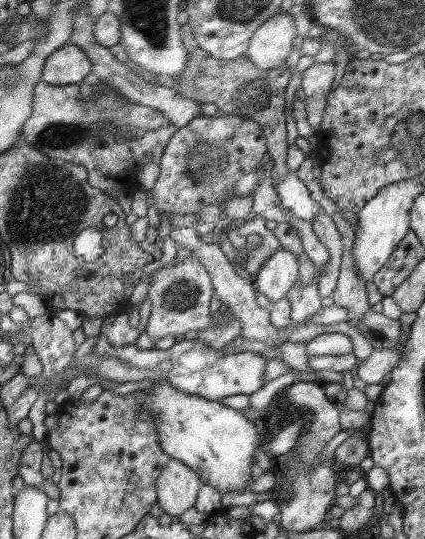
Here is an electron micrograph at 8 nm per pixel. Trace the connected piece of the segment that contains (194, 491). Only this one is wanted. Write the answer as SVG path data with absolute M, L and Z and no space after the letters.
M170 458L157 481L157 503L174 519L196 504L202 480L178 459Z

